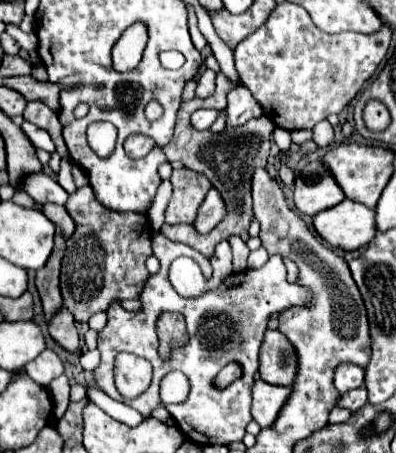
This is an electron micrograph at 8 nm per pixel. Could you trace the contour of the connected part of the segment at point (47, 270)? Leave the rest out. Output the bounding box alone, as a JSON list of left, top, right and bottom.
[35,229,65,323]

